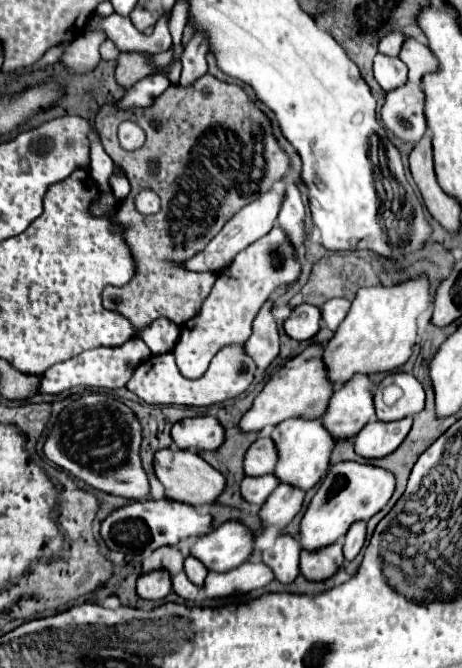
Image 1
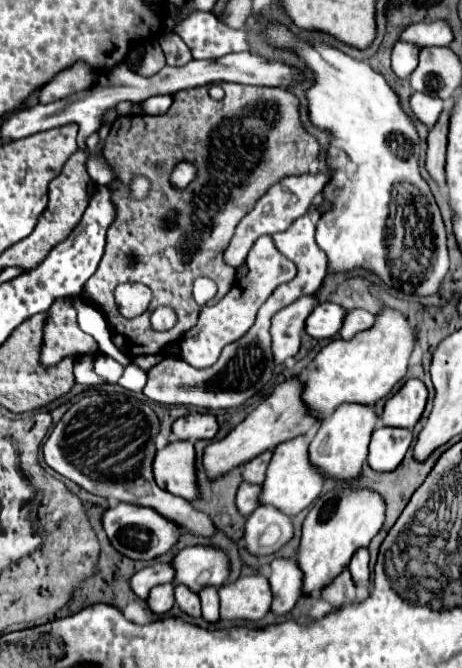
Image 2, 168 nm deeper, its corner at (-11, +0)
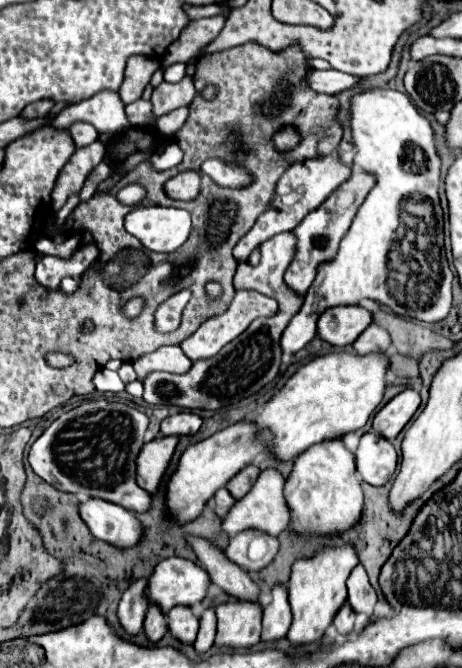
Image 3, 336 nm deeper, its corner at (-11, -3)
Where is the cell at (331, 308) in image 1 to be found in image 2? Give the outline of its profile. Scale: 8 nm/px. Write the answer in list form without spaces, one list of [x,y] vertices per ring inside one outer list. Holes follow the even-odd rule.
[[[350,309],[344,317],[344,325],[340,329],[340,335],[342,339],[352,339],[358,331],[364,331],[368,329],[368,325],[372,327],[374,323],[374,315],[364,311],[364,309]]]

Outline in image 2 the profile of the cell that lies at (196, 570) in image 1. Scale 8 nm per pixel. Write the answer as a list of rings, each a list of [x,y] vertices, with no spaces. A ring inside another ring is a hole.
[[[214,587],[200,589],[200,599],[202,599],[202,617],[210,623],[218,621],[218,593]]]

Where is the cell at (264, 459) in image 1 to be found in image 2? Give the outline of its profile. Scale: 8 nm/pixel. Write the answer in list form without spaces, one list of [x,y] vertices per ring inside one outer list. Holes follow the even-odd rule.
[[[272,451],[260,453],[260,457],[254,457],[252,461],[244,463],[242,465],[242,477],[244,477],[244,481],[248,481],[248,483],[264,483],[270,459],[272,459]]]

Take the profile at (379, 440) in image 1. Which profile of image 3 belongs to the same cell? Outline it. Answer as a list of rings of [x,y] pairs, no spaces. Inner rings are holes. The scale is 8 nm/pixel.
[[[366,432],[360,438],[358,450],[356,450],[356,468],[364,482],[372,486],[382,486],[390,480],[390,476],[396,470],[398,454],[394,446],[374,432]]]

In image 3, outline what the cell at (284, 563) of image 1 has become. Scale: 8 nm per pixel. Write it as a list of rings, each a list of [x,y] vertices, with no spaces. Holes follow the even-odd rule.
[[[276,586],[272,590],[272,602],[264,608],[264,618],[262,618],[262,640],[264,642],[274,642],[286,638],[286,632],[290,628],[290,604],[288,604],[288,594],[284,586]]]

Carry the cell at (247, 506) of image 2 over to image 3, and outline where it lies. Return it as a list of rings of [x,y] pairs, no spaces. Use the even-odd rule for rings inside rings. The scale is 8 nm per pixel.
[[[220,488],[212,498],[214,498],[214,512],[216,512],[220,518],[222,518],[222,516],[234,506],[234,502],[236,502],[226,488]]]

